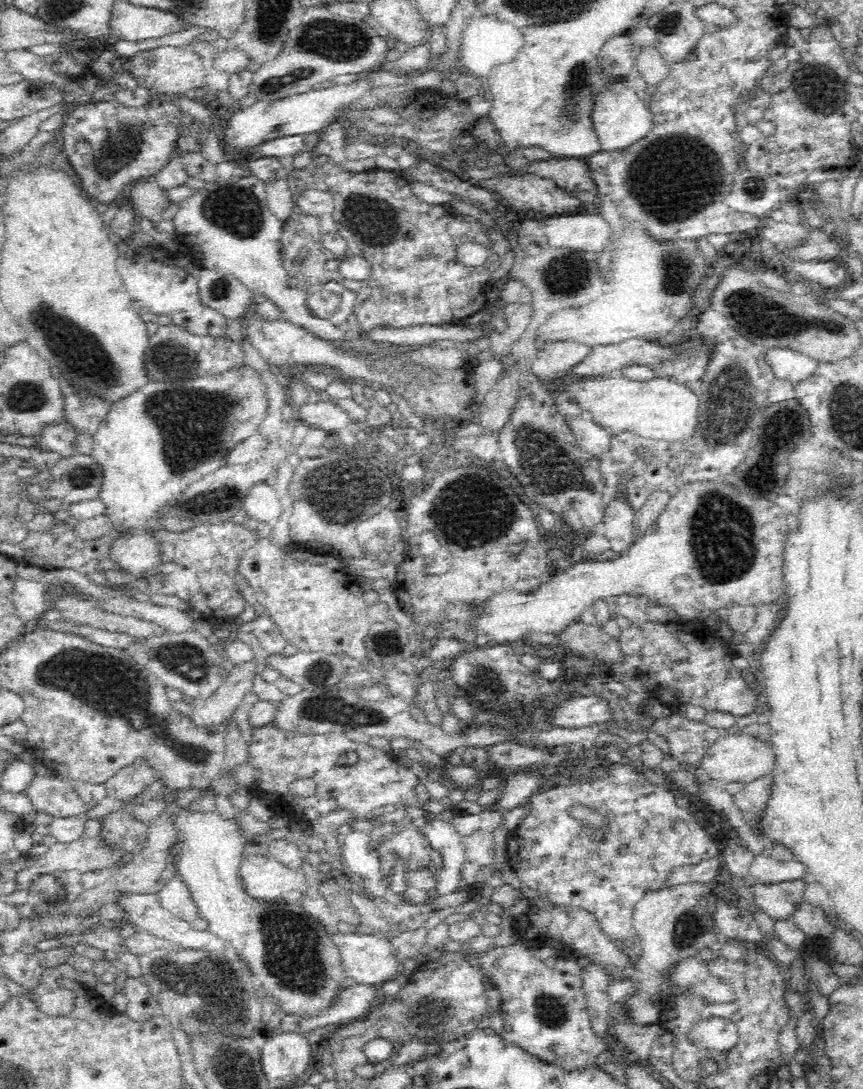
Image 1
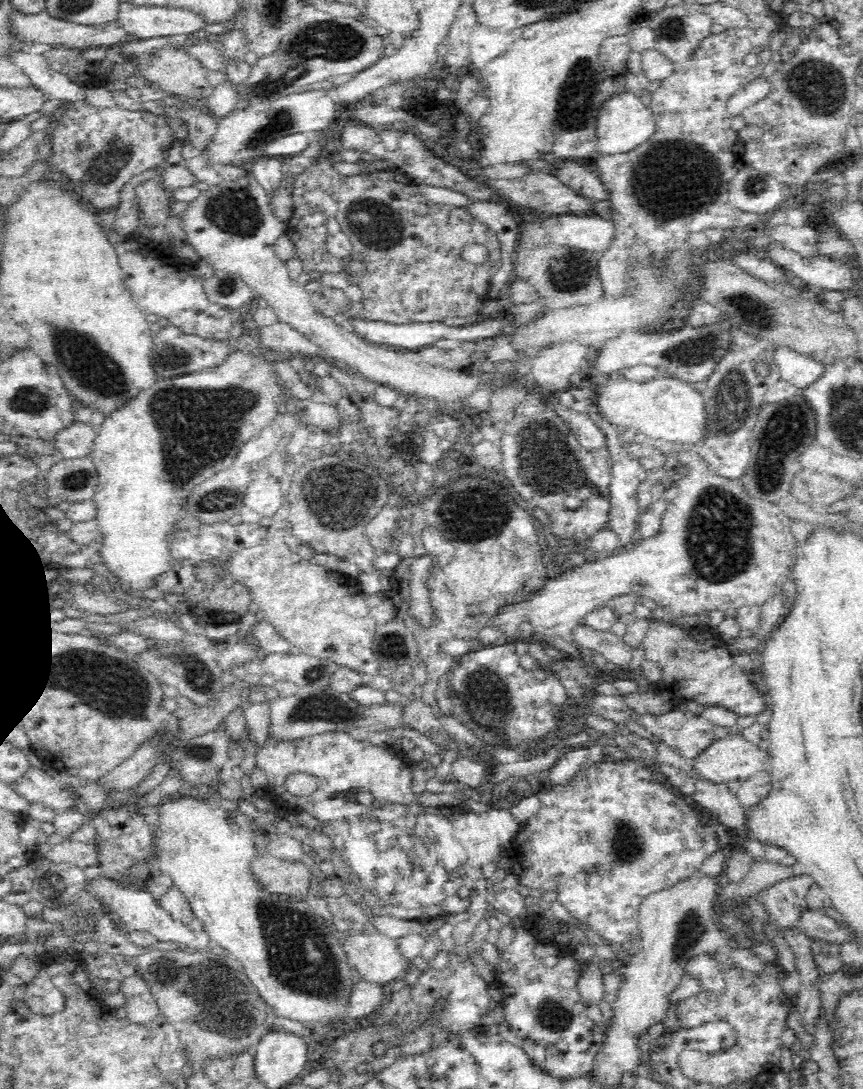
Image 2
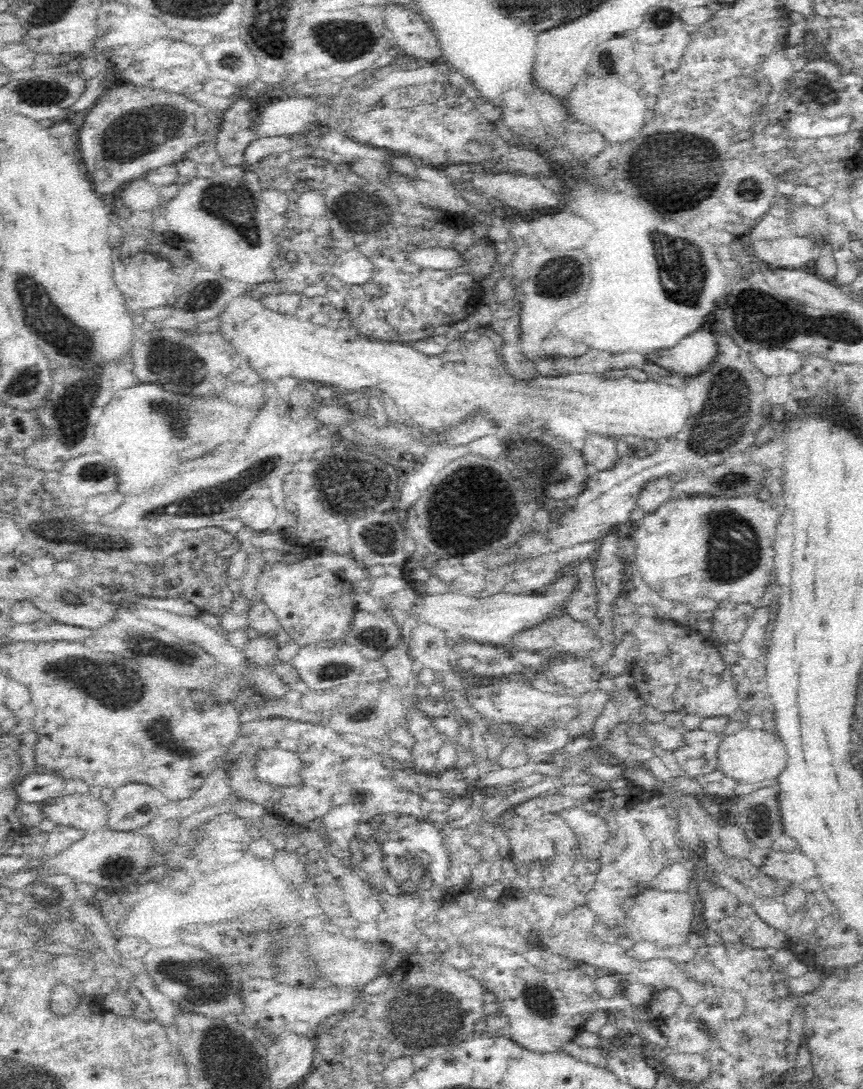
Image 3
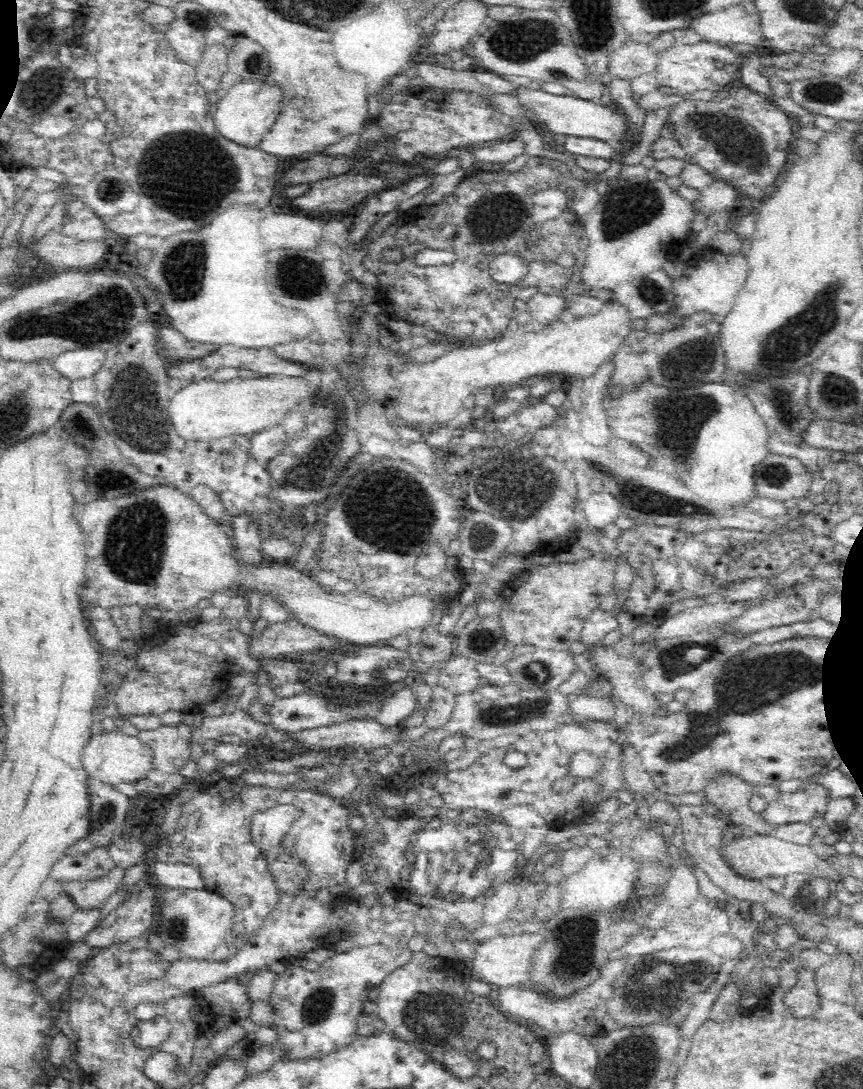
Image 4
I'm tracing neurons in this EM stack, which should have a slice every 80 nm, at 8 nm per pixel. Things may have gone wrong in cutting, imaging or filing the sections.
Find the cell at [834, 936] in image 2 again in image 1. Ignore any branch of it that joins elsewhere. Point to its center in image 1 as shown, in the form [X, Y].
[811, 919]

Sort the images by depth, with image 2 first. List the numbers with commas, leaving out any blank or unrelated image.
2, 1, 4, 3

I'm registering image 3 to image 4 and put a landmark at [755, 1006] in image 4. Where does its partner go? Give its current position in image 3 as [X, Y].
[107, 1006]

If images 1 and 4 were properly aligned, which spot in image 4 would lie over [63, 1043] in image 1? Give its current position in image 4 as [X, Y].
[799, 1043]

